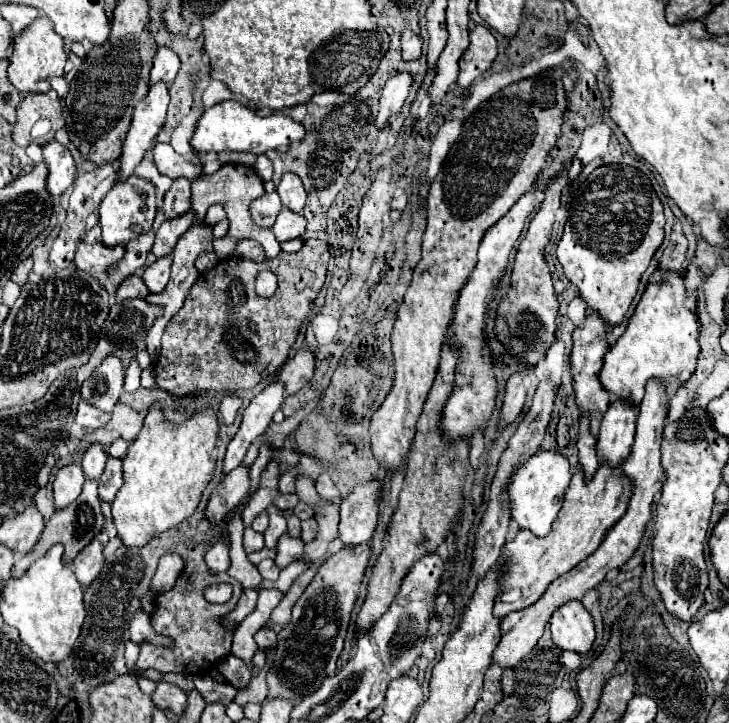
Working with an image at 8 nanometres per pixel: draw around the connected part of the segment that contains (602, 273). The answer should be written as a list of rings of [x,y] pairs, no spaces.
[[[628,165],[594,169],[570,203],[570,217],[558,243],[564,275],[578,287],[588,309],[614,327],[620,325],[634,301],[642,273],[664,239],[664,209],[650,179]]]

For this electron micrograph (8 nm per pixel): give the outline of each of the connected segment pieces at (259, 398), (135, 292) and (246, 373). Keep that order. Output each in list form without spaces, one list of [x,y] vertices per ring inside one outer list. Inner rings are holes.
[[[280,381],[268,385],[262,393],[258,393],[250,405],[244,409],[242,423],[238,433],[228,445],[226,459],[224,459],[224,473],[238,467],[256,437],[260,437],[266,427],[272,423],[274,411],[284,403],[284,385]]]
[[[132,275],[128,279],[124,279],[124,283],[120,283],[118,291],[116,291],[116,301],[124,301],[124,299],[144,299],[148,295],[148,289],[142,281],[142,277]]]
[[[306,239],[298,253],[278,253],[274,259],[264,259],[262,263],[228,257],[218,261],[210,271],[200,273],[184,301],[184,307],[172,317],[162,335],[162,349],[154,363],[154,379],[158,387],[176,397],[184,397],[192,391],[222,393],[252,389],[268,375],[274,375],[286,363],[302,323],[314,313],[314,301],[326,279],[328,259],[330,251],[326,241]],[[260,271],[272,271],[278,277],[278,289],[272,297],[260,297],[254,289],[254,281]]]

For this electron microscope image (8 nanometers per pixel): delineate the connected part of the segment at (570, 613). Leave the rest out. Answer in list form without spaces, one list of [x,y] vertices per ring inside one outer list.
[[[568,601],[560,605],[552,619],[550,619],[552,641],[556,647],[574,651],[574,653],[588,653],[594,643],[594,621],[592,615],[584,609],[580,601]]]

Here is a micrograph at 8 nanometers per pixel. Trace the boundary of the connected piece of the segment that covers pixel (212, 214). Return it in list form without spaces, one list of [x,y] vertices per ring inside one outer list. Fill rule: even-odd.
[[[216,203],[216,205],[212,205],[212,207],[208,209],[206,221],[214,225],[216,221],[222,221],[222,219],[226,219],[226,211],[224,211],[224,205],[222,205],[222,203]]]

